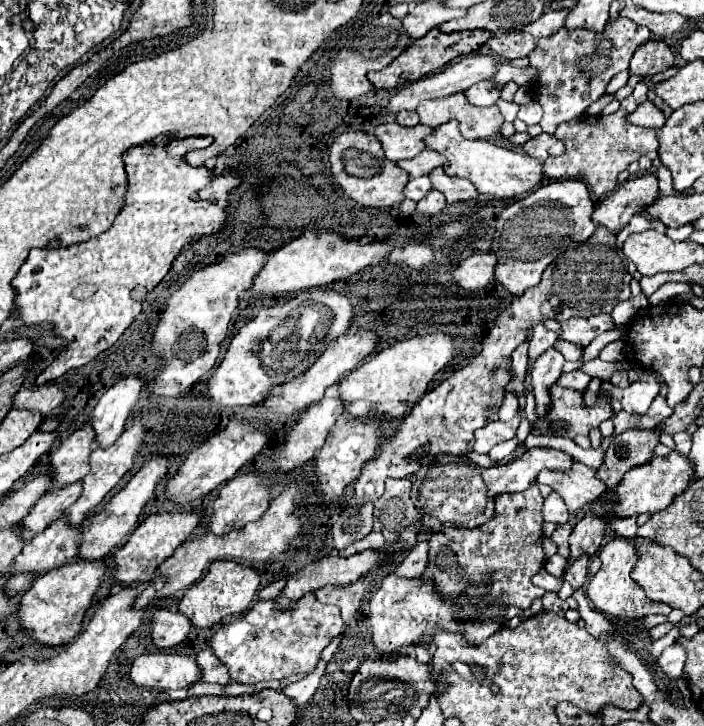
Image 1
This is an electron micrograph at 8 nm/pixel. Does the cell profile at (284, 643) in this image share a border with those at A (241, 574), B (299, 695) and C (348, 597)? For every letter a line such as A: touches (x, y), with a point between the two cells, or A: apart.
A: touches (247, 609)
B: touches (314, 668)
C: touches (325, 603)

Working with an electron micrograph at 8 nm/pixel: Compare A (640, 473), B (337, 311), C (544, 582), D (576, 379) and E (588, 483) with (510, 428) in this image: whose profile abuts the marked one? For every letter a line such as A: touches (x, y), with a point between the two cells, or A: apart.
A: apart
B: apart
C: apart
D: apart
E: apart

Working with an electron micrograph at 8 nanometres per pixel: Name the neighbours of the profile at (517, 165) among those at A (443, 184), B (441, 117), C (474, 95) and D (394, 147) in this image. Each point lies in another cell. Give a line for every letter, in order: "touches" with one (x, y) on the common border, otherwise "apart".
A: touches (465, 179)
B: touches (461, 133)
C: apart
D: touches (426, 137)

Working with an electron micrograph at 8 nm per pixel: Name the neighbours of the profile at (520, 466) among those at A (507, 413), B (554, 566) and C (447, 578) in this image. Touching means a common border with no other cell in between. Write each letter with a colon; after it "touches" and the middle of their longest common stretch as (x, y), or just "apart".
A: apart
B: apart
C: touches (512, 492)

